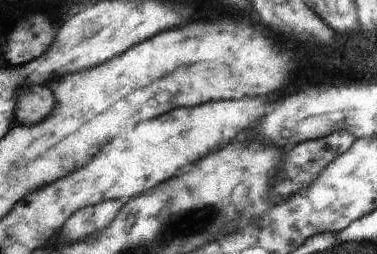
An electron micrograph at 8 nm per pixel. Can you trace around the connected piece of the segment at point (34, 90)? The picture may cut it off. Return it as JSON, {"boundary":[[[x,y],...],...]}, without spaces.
{"boundary":[[[31,85],[19,88],[17,120],[30,127],[43,122],[55,112],[57,100],[49,85]]]}

